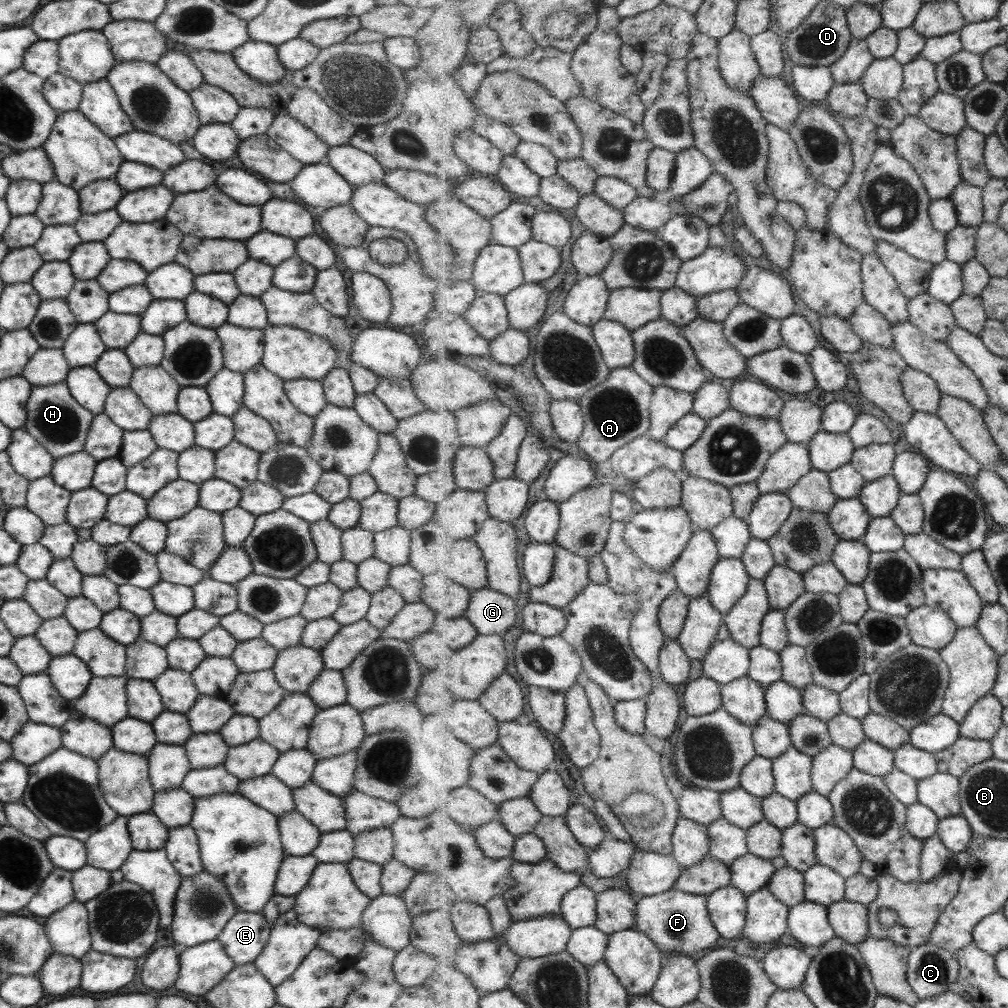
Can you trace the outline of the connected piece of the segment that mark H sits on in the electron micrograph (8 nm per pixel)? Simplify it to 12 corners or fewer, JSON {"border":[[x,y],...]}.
{"border":[[64,382],[33,386],[23,426],[55,460],[83,451],[94,415]]}

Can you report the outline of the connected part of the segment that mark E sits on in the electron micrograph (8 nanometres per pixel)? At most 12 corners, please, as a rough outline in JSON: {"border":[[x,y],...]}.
{"border":[[236,912],[217,934],[234,966],[267,945],[260,913]]}

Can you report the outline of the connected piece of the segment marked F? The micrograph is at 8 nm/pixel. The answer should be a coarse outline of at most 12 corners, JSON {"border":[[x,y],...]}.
{"border":[[708,895],[637,897],[636,929],[663,954],[712,950]]}

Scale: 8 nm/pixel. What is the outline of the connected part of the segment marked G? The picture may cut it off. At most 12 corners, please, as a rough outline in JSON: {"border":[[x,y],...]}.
{"border":[[488,586],[464,614],[484,635],[507,632],[515,598]]}

